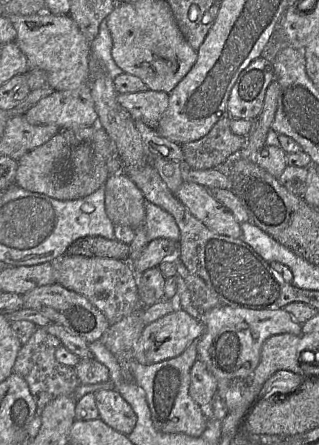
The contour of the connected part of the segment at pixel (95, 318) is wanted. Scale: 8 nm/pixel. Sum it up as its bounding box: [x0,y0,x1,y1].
[22,283,110,343]

